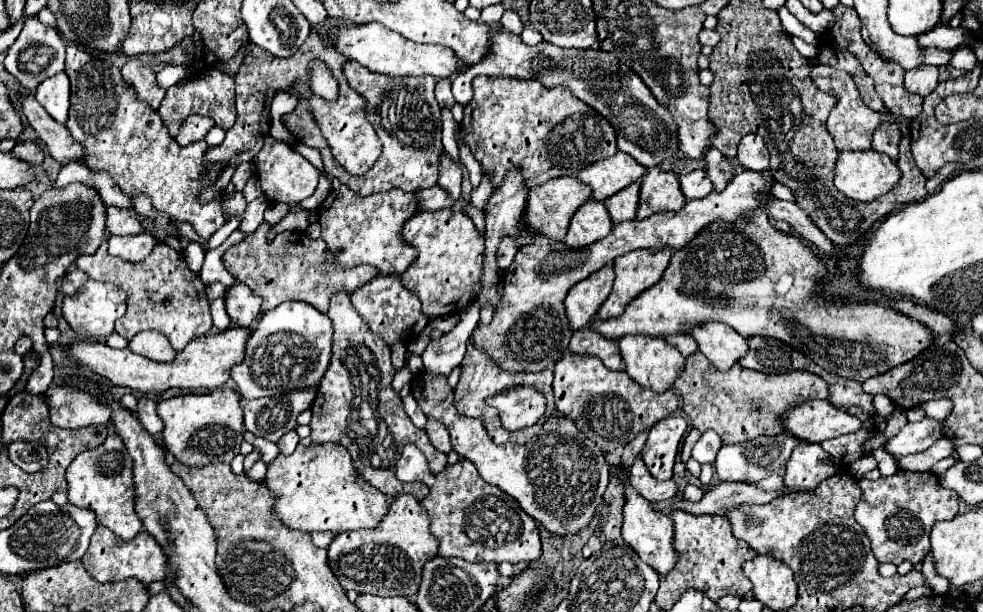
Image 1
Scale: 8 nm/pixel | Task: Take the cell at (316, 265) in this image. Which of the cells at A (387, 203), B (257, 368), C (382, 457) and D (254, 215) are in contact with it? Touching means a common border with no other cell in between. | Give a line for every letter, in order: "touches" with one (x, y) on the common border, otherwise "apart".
A: touches (344, 266)
B: touches (296, 301)
C: touches (332, 297)
D: touches (255, 229)

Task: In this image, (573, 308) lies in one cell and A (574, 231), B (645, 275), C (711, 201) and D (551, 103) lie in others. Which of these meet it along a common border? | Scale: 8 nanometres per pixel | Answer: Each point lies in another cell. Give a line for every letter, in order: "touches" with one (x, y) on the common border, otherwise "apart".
A: apart
B: touches (610, 290)
C: touches (571, 287)
D: apart

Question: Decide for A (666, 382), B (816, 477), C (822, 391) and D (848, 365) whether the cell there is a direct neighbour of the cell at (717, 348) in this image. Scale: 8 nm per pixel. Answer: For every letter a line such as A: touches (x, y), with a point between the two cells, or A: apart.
A: apart
B: apart
C: touches (715, 366)
D: touches (720, 322)

